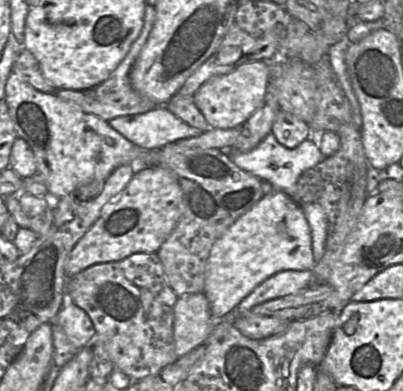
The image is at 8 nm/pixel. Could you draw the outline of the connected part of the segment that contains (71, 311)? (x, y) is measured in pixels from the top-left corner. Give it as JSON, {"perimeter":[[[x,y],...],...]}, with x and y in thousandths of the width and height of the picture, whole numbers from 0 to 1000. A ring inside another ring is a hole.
{"perimeter":[[[184,775],[151,785],[134,813],[191,893],[203,893],[236,857],[236,836],[218,803]]]}

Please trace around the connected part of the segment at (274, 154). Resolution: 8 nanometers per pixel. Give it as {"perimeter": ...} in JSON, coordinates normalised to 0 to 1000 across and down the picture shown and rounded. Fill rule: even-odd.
{"perimeter":[[[675,338],[620,386],[576,386],[571,391],[571,407],[596,432],[633,448],[645,460],[670,465],[680,483],[707,491],[727,509],[744,448],[799,414],[806,404],[811,402],[797,391],[792,376],[777,361],[757,355],[737,376],[720,381],[695,368]]]}

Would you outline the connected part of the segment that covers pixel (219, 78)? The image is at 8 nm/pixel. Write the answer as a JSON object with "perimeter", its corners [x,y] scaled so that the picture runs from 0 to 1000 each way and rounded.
{"perimeter":[[[655,153],[605,161],[578,182],[533,192],[496,220],[481,240],[481,261],[524,327],[596,325],[648,269],[665,230],[667,166]]]}

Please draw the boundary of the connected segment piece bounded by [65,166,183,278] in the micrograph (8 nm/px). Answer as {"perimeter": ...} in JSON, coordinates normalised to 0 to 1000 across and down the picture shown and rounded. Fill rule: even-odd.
{"perimeter":[[[375,425],[340,440],[298,499],[256,529],[246,558],[184,629],[164,665],[164,706],[181,708],[233,675],[298,668],[333,647],[390,647],[447,558],[452,517],[447,473],[424,435]]]}

